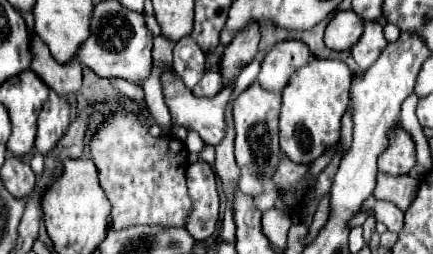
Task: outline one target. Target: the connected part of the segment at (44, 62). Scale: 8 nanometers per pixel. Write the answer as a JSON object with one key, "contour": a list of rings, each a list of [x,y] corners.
{"contour":[[[33,35],[33,45],[31,45],[33,53],[35,53],[35,59],[31,63],[31,69],[47,83],[47,87],[51,87],[55,93],[59,95],[71,95],[75,91],[79,91],[81,87],[81,65],[79,61],[71,61],[71,63],[57,63],[47,45],[37,37]]]}

